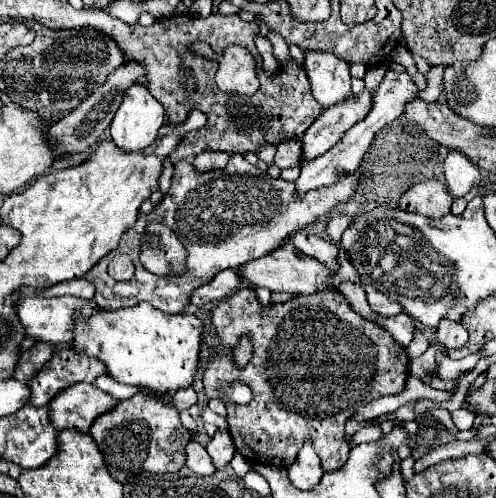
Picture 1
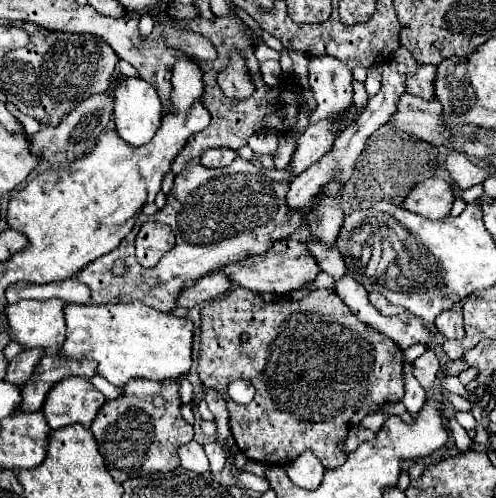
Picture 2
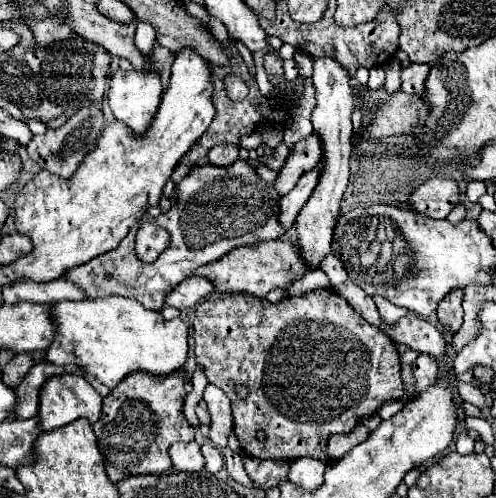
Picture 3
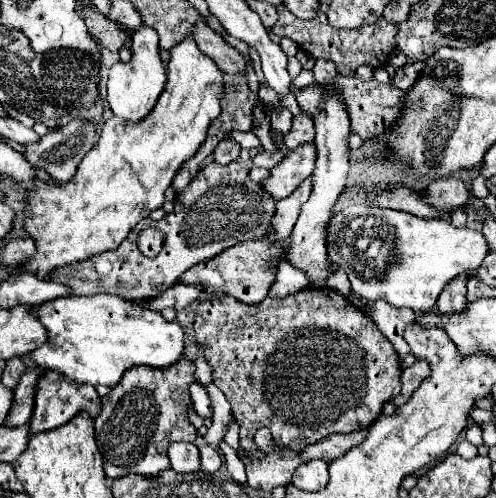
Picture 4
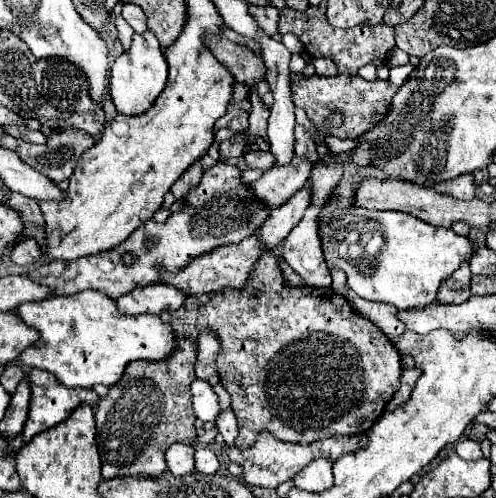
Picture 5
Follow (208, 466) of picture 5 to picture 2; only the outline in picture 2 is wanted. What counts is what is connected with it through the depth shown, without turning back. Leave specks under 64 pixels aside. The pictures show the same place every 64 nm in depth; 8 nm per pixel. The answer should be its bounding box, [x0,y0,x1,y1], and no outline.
[204,438,232,474]

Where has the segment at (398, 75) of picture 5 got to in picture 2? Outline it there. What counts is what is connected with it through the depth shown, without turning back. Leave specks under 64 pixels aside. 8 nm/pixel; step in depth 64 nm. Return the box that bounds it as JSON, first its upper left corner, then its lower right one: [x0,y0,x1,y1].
[406,64,436,100]

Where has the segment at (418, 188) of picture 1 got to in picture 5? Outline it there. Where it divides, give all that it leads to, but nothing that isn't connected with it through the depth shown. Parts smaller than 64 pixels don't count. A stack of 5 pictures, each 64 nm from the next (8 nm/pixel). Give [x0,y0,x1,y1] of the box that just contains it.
[436,174,478,200]

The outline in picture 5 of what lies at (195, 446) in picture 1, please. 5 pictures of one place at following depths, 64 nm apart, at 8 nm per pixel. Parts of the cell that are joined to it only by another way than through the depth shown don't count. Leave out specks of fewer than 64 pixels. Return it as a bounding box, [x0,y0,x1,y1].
[166,444,194,476]

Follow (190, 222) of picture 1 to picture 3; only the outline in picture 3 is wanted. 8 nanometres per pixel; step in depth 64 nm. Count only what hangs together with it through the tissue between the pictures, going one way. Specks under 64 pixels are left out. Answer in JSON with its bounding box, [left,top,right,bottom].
[64,160,284,310]

